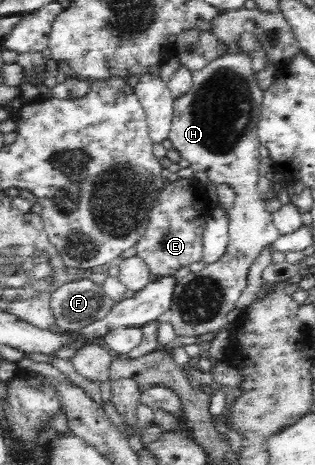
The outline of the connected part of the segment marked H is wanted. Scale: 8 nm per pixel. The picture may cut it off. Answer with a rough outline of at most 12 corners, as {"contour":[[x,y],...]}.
{"contour":[[248,55],[193,72],[173,149],[236,191],[228,246],[175,281],[176,335],[233,333],[259,253],[264,91]]}

